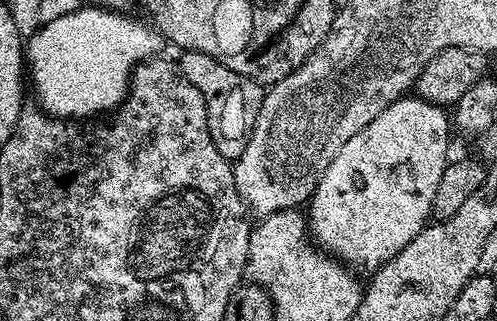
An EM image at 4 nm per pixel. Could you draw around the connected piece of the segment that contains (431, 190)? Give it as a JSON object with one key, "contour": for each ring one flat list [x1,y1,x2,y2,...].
{"contour":[[416,95,403,96,395,103,391,103,391,107,387,107,387,111,382,111,381,114,375,115,375,119,371,119,371,123,367,123,367,127,363,127,363,131,359,131,359,135,355,135,349,140,343,146,343,151,339,151,339,155,335,155,335,159,331,159,331,167,327,167,327,171,323,171,323,179,319,179,312,197,309,198,307,202,307,220,312,240,328,256,337,258,338,261,357,271,362,271,361,269,376,271,387,264,393,257,399,255,430,224,435,191,438,190,439,179,443,176,445,166,451,161,451,155,449,155,449,131,451,132,450,114,442,106,433,105]]}

